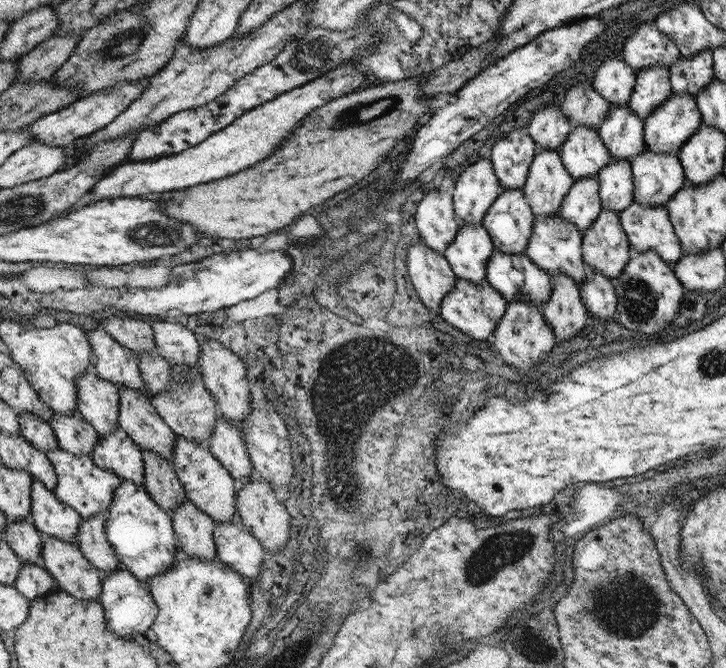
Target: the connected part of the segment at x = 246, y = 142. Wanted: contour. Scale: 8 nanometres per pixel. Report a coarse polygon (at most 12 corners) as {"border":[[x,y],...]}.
{"border":[[339,64],[177,156],[123,162],[85,196],[155,198],[275,154],[367,74]]}

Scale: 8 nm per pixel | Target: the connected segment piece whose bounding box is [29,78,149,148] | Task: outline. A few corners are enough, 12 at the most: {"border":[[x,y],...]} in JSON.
{"border":[[125,80],[29,124],[31,144],[73,148],[149,86]]}

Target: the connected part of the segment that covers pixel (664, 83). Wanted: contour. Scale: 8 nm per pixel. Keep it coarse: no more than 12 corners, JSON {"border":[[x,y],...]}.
{"border":[[667,66],[635,72],[629,106],[643,122],[669,96]]}

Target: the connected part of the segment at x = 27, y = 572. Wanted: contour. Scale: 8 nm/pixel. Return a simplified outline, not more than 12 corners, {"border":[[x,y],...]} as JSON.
{"border":[[25,562],[13,588],[31,602],[55,580],[43,566]]}

